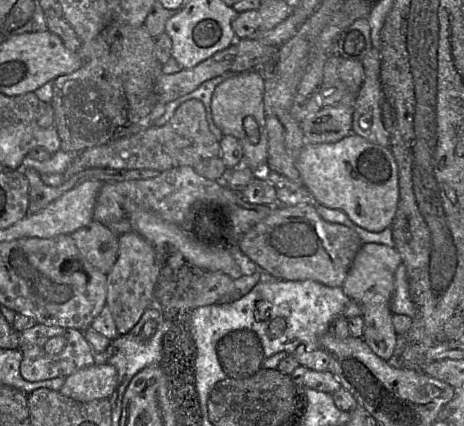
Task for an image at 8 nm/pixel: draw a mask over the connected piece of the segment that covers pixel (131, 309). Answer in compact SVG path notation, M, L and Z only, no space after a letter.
M132 230L119 236L118 257L107 274L106 305L110 308L120 335L128 334L144 311L154 303L154 290L160 274L160 265L163 265L161 254L156 254L152 244L139 233Z

